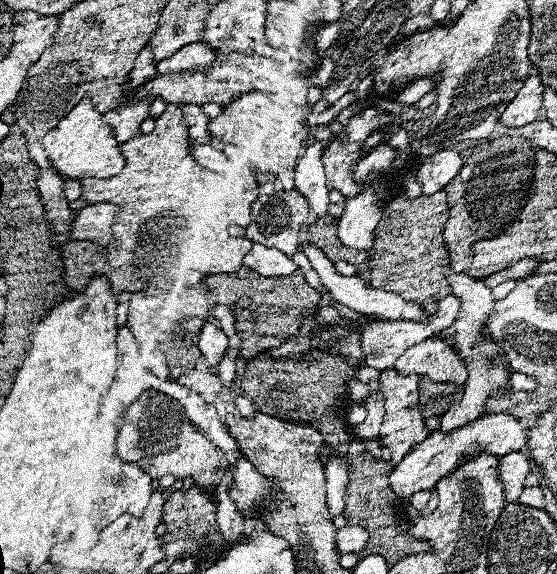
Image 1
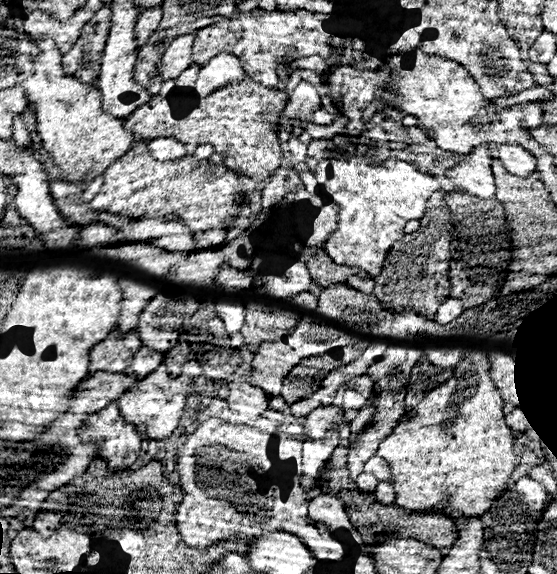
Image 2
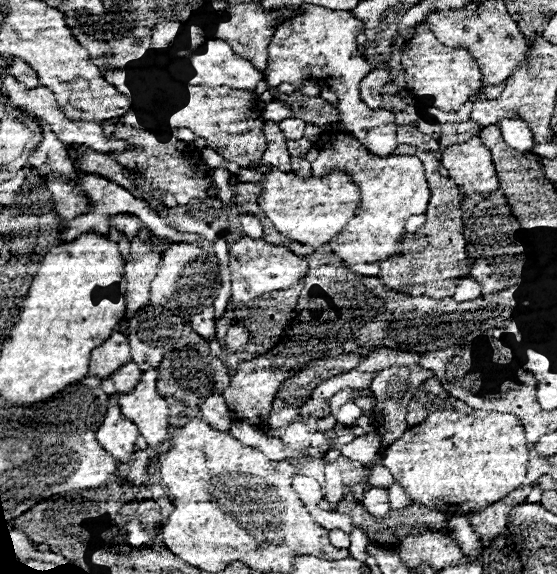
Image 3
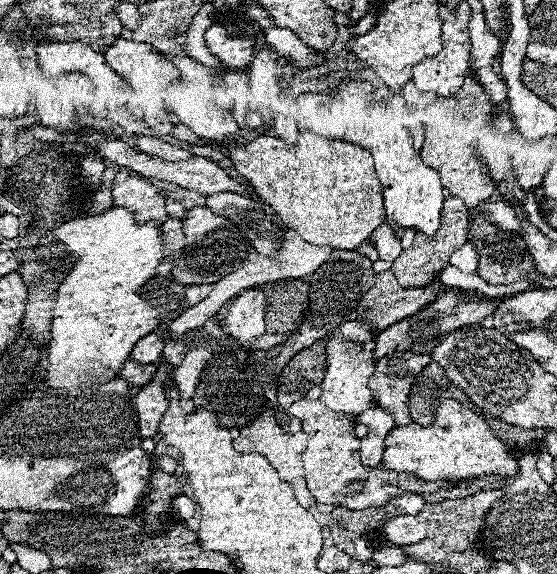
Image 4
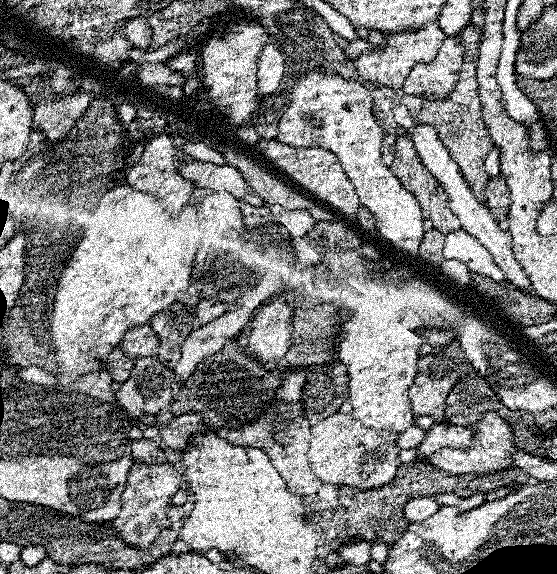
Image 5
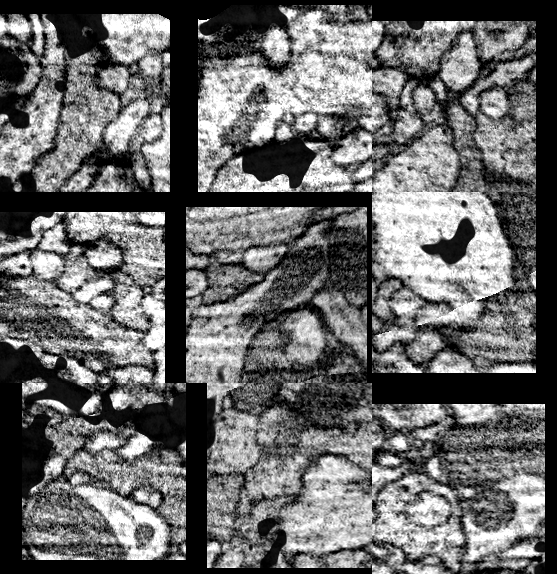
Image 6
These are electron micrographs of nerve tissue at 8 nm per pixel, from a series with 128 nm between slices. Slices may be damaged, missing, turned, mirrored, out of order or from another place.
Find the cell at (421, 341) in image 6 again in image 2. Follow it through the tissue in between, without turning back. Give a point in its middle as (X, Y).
(147, 361)

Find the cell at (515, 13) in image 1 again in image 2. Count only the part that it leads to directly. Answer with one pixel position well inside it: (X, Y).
(440, 93)

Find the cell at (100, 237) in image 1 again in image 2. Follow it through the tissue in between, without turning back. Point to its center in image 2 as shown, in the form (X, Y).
(175, 236)

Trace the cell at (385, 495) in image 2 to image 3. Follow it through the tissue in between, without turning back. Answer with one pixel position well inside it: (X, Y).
(398, 498)

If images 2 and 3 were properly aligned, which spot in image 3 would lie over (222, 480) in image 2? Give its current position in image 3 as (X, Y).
(224, 497)

